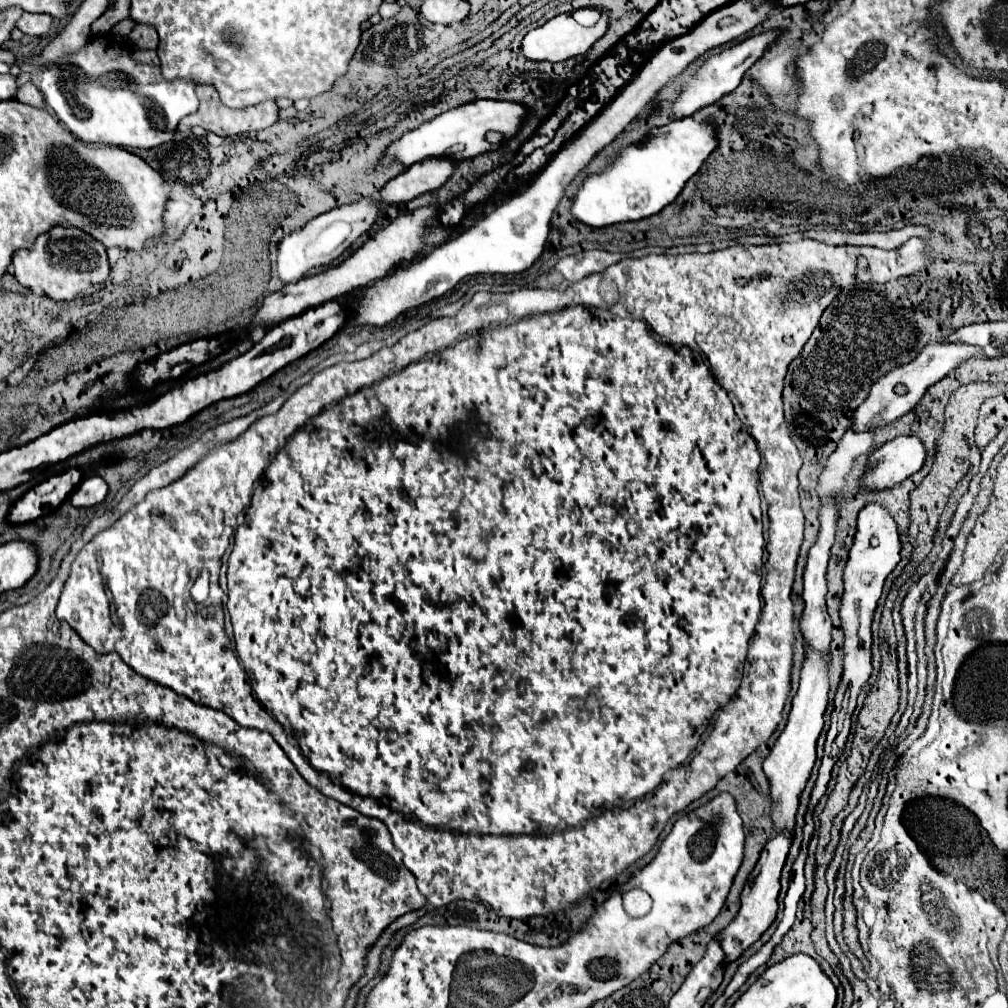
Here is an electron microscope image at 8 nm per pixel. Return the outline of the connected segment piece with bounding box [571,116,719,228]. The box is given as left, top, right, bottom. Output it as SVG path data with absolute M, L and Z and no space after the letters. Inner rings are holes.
M691 116L655 128L649 142L625 148L619 158L601 174L593 174L579 188L571 206L573 218L603 228L609 224L649 218L671 204L683 190L685 182L699 172L705 158L717 148L717 124L697 122Z

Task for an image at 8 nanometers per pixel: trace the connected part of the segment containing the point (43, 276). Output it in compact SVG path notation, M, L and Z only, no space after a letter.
M53 228L51 232L37 238L31 250L21 250L13 256L15 278L21 286L41 288L53 300L73 300L83 294L89 286L101 284L109 276L109 262L103 244L89 234L75 228Z

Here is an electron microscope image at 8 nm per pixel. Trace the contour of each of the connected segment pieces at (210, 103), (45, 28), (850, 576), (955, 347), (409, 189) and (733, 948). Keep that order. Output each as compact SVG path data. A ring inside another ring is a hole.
M199 84L195 88L199 96L199 110L183 120L187 126L203 126L217 136L237 136L245 132L265 130L277 122L277 104L263 102L249 106L247 110L231 110L219 102L219 94L213 86Z
M23 14L21 20L17 22L17 28L29 36L45 36L51 30L51 16L43 16L43 14Z
M869 504L859 512L857 518L857 532L853 538L853 546L849 550L849 558L843 570L843 596L841 596L841 608L839 608L839 618L841 618L841 628L843 628L843 676L839 682L839 688L835 692L835 712L841 710L841 700L847 688L851 688L851 698L847 704L847 710L843 714L835 744L837 748L843 750L845 740L849 736L849 726L851 726L851 714L855 710L855 700L861 690L861 686L869 680L871 676L871 622L873 622L873 612L877 606L877 600L883 592L883 582L891 574L891 570L897 566L901 560L899 556L901 542L897 538L897 526L893 524L893 518L883 510L879 504Z
M959 342L957 344L929 344L929 346L925 346L923 352L915 360L911 360L905 366L897 366L895 370L889 370L885 376L881 376L871 386L869 396L853 412L849 428L857 430L857 432L869 432L879 426L895 422L897 418L901 418L903 414L913 410L913 406L923 398L923 394L929 386L933 386L935 382L945 378L955 366L959 366L959 362L963 362L971 356L985 358L985 354L979 354L977 346L967 346L967 344L959 344ZM875 418L879 418L879 420L875 422Z
M425 158L389 182L381 190L381 202L401 204L425 192L433 192L453 176L455 166L457 162L451 158Z
M783 832L783 834L773 836L773 840L769 840L767 846L763 848L759 862L753 868L753 876L747 878L747 884L741 892L741 908L739 908L737 916L733 918L733 922L725 930L721 930L717 934L717 940L719 940L719 944L723 946L723 952L725 952L725 962L737 960L743 954L743 950L747 950L753 942L757 942L761 938L761 934L773 924L775 914L777 914L779 876L781 876L781 868L785 864L789 846L791 846L791 836L787 832Z

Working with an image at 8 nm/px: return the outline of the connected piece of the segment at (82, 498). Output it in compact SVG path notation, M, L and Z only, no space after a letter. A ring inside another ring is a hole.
M85 476L83 478L83 482L79 482L75 488L73 488L73 492L69 494L69 504L71 506L77 506L77 508L81 508L81 506L95 506L95 504L99 504L99 502L103 502L103 498L107 496L107 484L105 484L105 480L103 478L99 478L99 476Z

